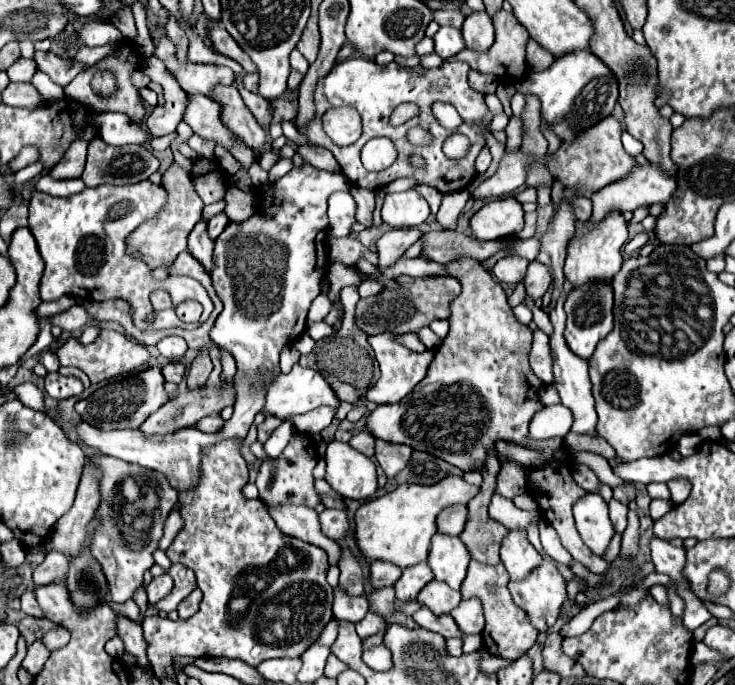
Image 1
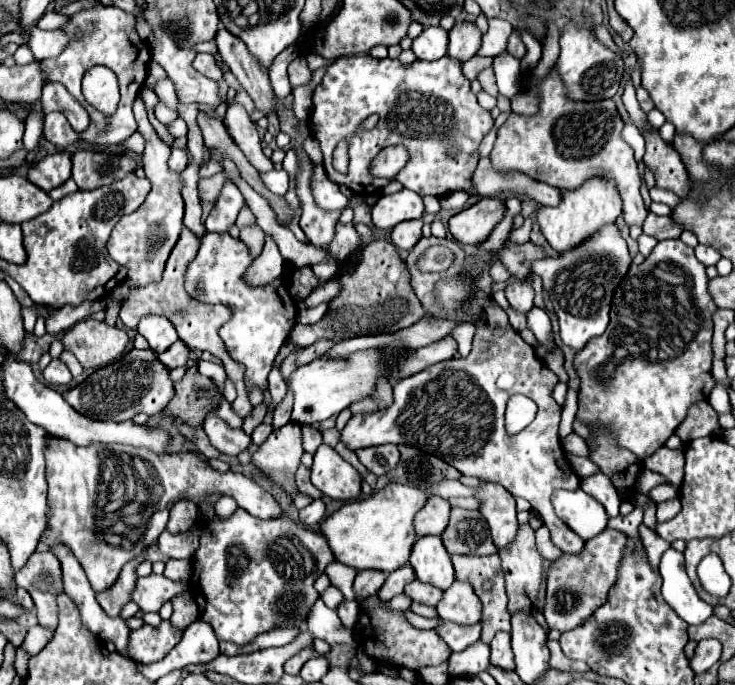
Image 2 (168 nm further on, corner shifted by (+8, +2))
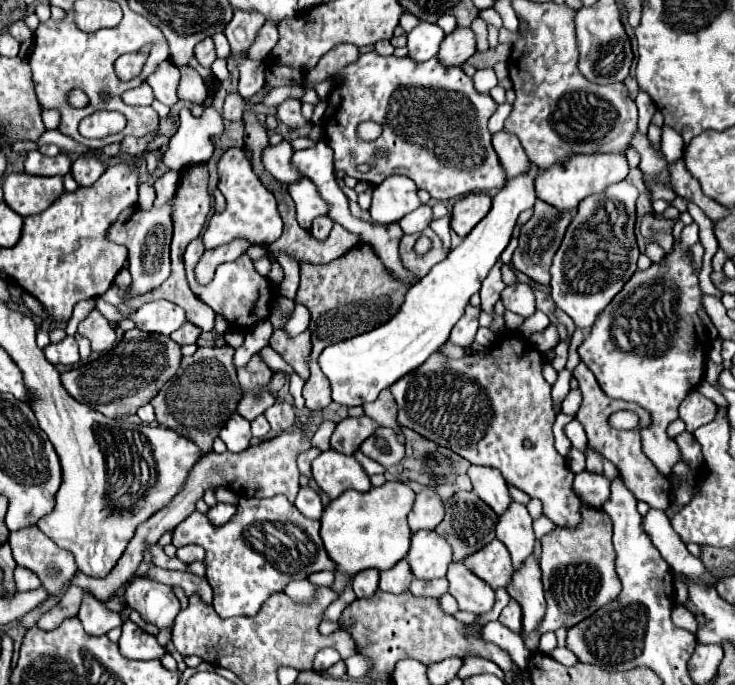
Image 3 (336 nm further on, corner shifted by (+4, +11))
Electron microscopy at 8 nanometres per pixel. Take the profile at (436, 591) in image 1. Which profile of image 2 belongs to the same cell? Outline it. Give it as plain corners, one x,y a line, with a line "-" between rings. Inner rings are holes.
419,580
411,582
405,586
405,594
409,594
415,602
427,604
427,606
437,606
439,600
443,598
443,592
431,584
423,584

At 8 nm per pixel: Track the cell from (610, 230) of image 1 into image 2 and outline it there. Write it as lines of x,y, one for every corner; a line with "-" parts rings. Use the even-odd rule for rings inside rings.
591,178
581,188
563,192
563,200
555,208
543,206
537,214
539,226
543,236
547,238
549,246
557,254
565,254
567,250
573,250
581,242
587,242
587,238
595,236
603,226
613,224
621,216
621,198
611,182
603,182
603,178

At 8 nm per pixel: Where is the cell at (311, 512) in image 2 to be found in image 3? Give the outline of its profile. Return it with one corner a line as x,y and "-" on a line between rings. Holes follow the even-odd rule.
301,487
299,489
299,495
295,499
295,507
309,519
321,519
323,505
321,505
319,495
311,487

